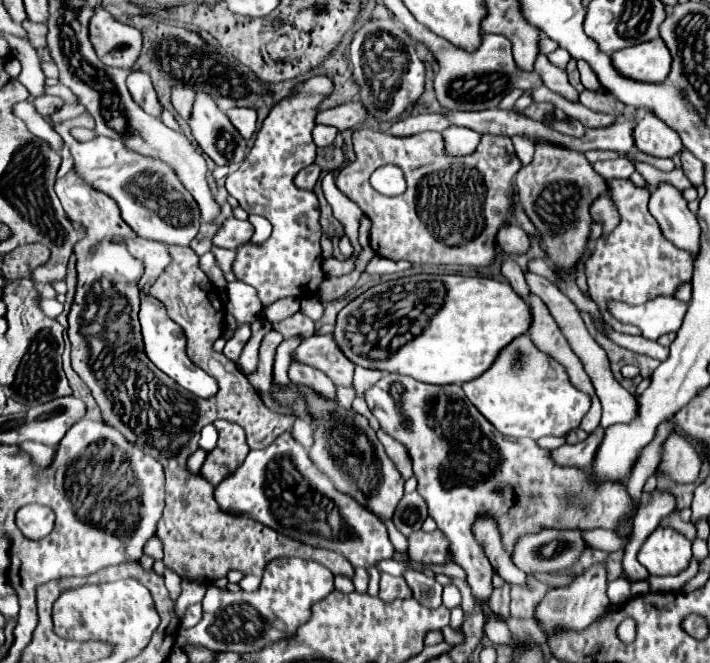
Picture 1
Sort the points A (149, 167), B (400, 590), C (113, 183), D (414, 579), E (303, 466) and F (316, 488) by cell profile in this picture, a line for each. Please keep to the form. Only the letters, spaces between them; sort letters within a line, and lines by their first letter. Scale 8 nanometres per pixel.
A C
B
D
E F

